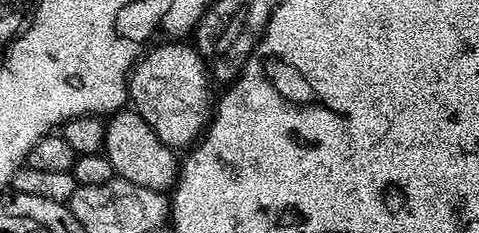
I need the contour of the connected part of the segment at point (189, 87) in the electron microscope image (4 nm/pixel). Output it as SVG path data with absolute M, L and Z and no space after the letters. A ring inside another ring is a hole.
M173 46L157 52L134 77L130 96L136 99L139 119L145 120L150 130L181 157L195 158L207 148L210 132L204 129L204 123L211 116L219 117L225 107L215 70L213 61L199 47Z

